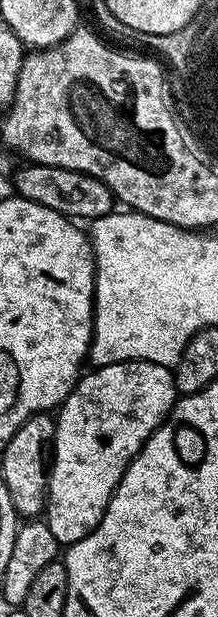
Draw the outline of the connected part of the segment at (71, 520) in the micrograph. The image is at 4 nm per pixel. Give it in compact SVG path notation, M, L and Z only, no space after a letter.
M153 362L98 366L76 383L58 410L54 457L48 471L46 521L60 543L82 540L100 523L126 468L144 441L164 423L177 397L173 371Z

